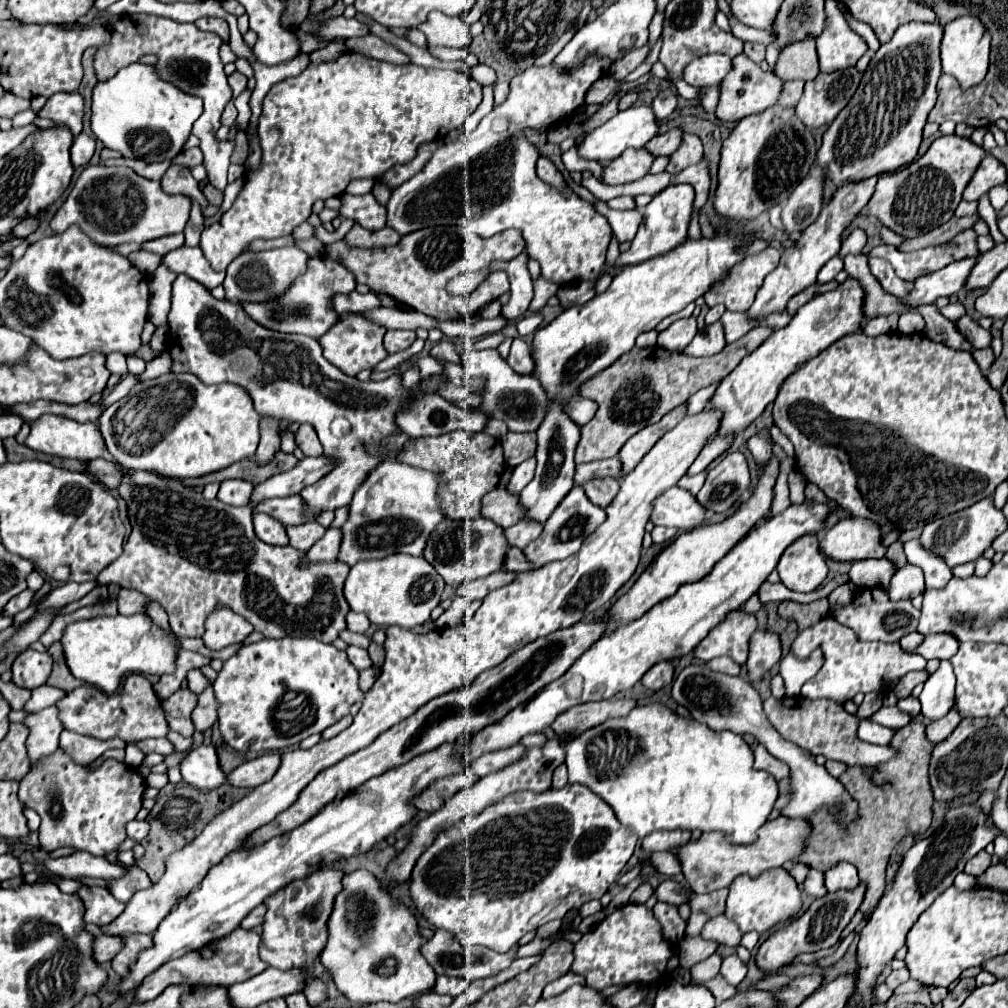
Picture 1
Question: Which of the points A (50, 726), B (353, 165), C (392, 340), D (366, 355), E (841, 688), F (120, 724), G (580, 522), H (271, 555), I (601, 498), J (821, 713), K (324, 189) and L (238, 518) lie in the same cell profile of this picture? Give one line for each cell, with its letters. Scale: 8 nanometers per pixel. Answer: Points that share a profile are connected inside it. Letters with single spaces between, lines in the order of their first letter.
A
B K
C
D
E
F
G
H L
I
J

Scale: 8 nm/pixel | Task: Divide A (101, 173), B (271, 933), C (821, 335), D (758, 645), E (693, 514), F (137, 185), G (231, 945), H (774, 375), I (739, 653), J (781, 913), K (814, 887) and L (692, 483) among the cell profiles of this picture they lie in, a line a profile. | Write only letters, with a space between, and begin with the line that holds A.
A F
B
C H
D
E
G
I
J
K
L

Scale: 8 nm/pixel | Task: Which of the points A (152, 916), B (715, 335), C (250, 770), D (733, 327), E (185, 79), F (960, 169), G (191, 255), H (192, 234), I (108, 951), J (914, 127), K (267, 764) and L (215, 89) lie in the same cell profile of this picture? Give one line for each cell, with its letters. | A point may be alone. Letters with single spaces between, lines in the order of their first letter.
A
B
C K
D
E L
F
G
H
I
J

